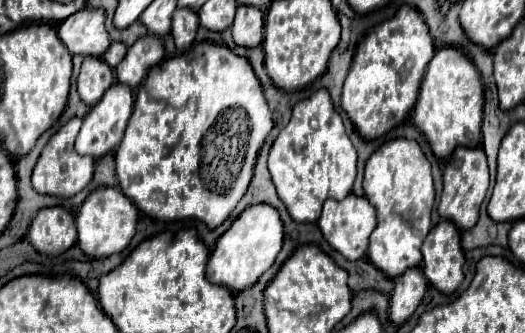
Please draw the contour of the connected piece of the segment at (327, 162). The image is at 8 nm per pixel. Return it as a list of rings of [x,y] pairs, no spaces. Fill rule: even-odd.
[[[320,88],[294,106],[290,122],[270,148],[268,170],[278,190],[278,198],[286,204],[296,222],[316,222],[324,200],[342,200],[352,192],[356,178],[356,150],[346,136],[342,118],[334,110],[326,88]]]

